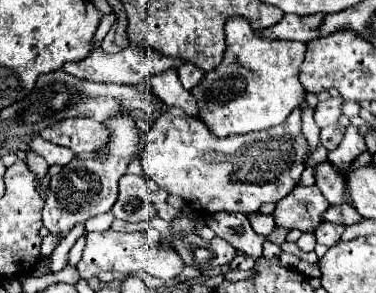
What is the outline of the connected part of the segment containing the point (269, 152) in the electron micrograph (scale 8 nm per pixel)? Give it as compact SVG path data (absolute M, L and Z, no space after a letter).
M303 105L287 117L283 125L277 125L275 129L265 129L259 133L245 133L239 137L215 137L199 119L187 117L181 109L165 107L165 111L157 117L151 131L147 133L147 143L141 153L143 171L147 177L151 177L161 189L165 189L169 195L181 197L191 209L197 213L255 213L263 203L279 201L287 193L295 189L295 185L301 179L303 165L301 157L307 151L307 143L301 135L301 109Z

